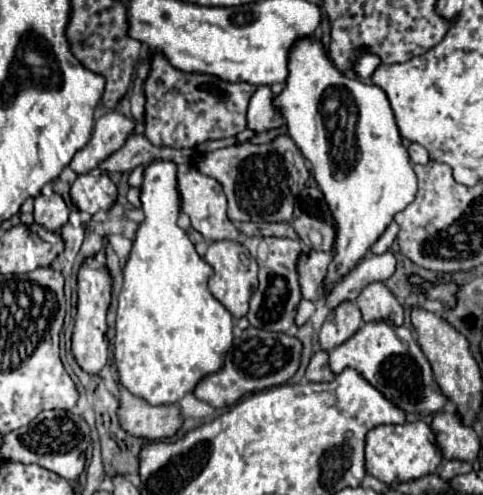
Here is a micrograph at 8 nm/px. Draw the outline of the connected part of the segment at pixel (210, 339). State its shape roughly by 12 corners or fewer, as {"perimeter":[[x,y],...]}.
{"perimeter":[[145,167],[113,341],[121,385],[171,405],[223,367],[233,317]]}

